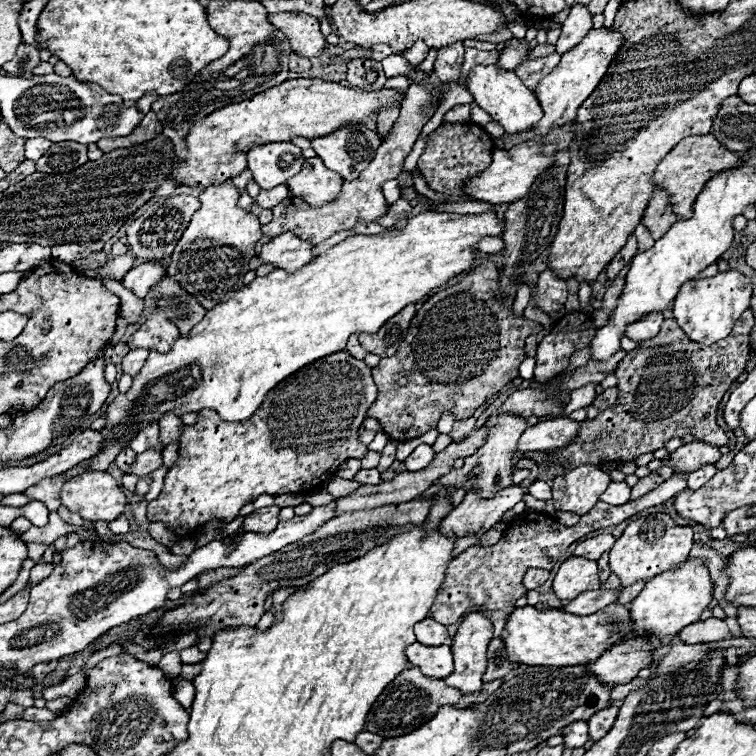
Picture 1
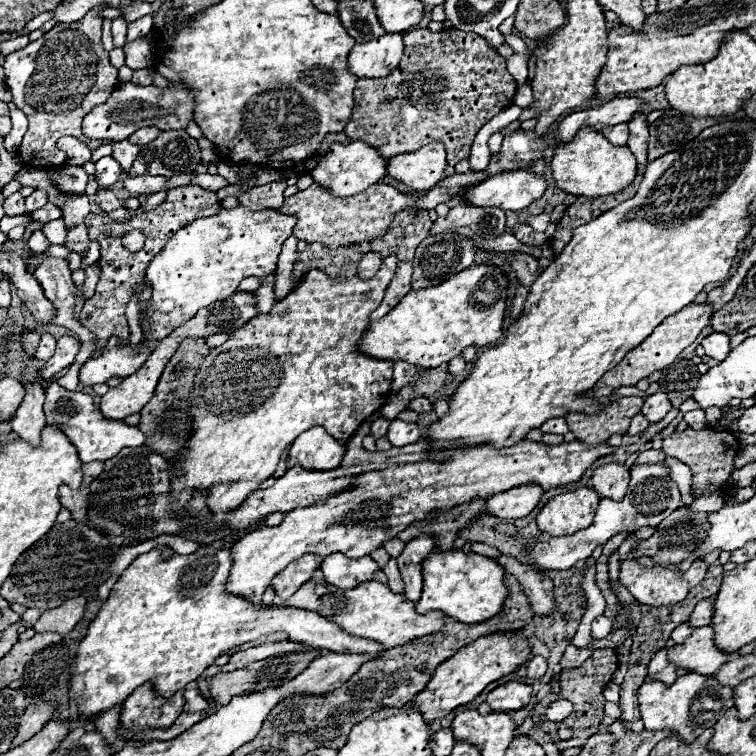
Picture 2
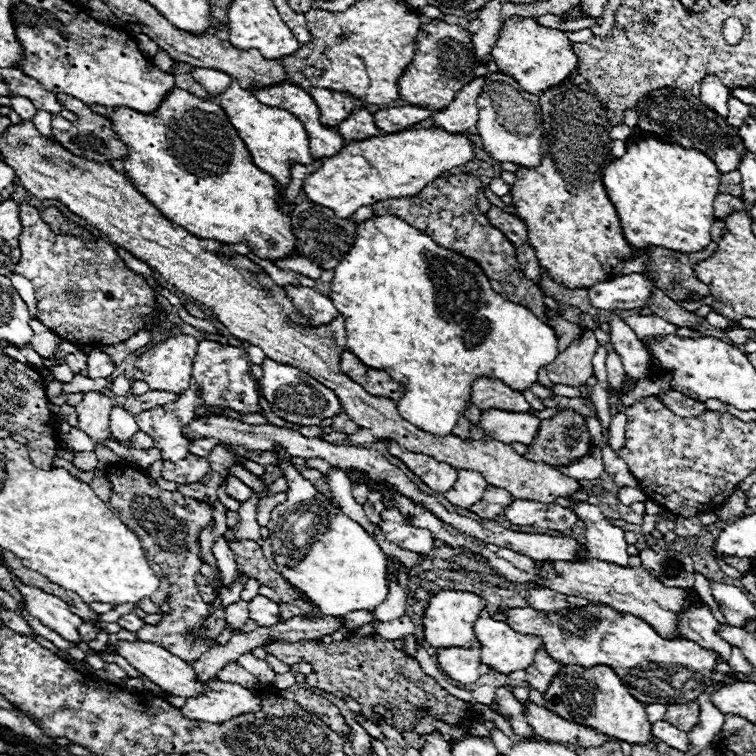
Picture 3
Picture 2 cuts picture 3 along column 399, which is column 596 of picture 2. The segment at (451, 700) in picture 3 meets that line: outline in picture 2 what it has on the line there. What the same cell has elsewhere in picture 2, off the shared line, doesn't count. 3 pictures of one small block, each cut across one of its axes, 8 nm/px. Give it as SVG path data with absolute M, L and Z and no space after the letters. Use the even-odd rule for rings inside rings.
M598 648L582 666L570 670L566 674L564 680L560 680L560 692L558 694L550 694L546 696L544 704L552 702L552 700L558 700L558 698L564 698L564 700L570 700L574 704L574 710L572 714L562 720L562 724L570 726L572 730L572 738L570 740L556 740L556 746L562 750L562 748L572 748L572 746L584 746L586 740L600 728L600 720L602 720L602 710L604 710L604 696L602 696L602 690L606 688L606 684L612 680L612 674L614 670L618 668L618 658L616 658L616 650L614 648Z

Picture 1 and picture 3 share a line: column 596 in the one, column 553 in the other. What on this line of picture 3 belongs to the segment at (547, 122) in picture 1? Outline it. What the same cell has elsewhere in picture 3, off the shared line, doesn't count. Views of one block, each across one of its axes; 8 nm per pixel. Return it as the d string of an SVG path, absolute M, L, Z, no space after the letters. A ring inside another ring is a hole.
M512 16L502 22L500 34L492 48L492 60L500 66L500 70L514 76L518 84L532 94L540 94L542 90L560 84L578 64L574 52L570 50L570 40L564 36L564 32L540 26L536 18L518 16Z

